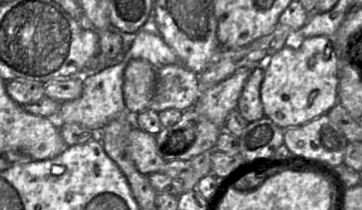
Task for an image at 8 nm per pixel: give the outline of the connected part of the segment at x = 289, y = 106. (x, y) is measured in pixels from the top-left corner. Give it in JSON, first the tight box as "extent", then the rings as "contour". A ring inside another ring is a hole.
{"extent":[260,31,338,129],"contour":[[[293,31],[286,44],[273,54],[263,65],[264,77],[260,86],[260,98],[264,116],[271,119],[281,129],[304,125],[327,112],[338,103],[338,70],[334,35],[314,36],[299,42],[292,42]]]}

